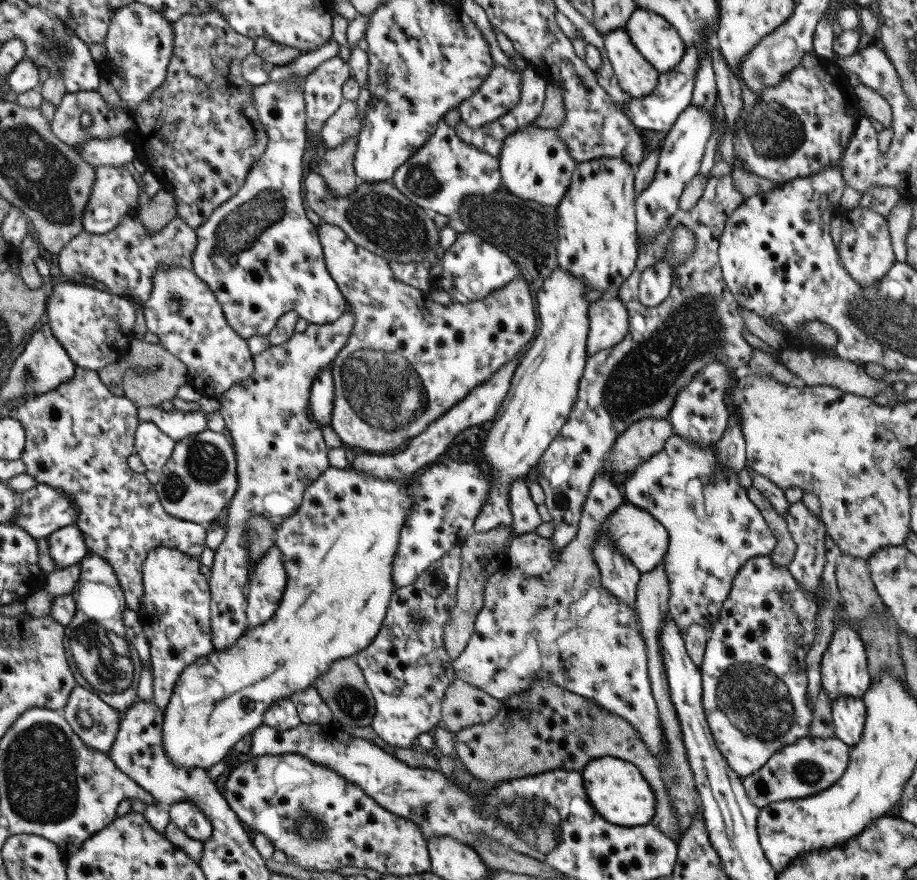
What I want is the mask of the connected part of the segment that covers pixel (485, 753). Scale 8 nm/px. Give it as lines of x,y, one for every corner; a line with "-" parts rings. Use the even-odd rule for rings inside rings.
536,678
529,685
529,689
523,691
523,693
517,693
513,697
501,701
500,709
491,720
483,724
466,726
453,733
453,748
467,772
473,778
485,782
490,787
498,782
539,774
543,771
559,769
581,771
587,763
591,763
593,759
600,757
612,757
629,762
639,769
654,794
655,814
649,823
656,826
661,833
670,838
675,844
681,838
674,817
673,806
676,804
667,800
666,787
663,785
660,767
651,758
650,750
647,750
631,724
620,716
600,707
595,701
573,694
568,690
563,690
548,680

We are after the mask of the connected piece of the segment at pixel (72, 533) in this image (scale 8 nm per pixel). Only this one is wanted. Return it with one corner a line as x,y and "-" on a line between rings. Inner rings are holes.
75,524
63,526
46,536
49,557
55,568
79,564
87,555
85,543

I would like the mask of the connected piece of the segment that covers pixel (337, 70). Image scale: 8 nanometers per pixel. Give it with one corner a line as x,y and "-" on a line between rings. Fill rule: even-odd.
334,56
317,65
304,80
302,97
306,140
314,152
318,152
319,145
324,146
320,138
320,127
342,103
342,87
349,78
348,64

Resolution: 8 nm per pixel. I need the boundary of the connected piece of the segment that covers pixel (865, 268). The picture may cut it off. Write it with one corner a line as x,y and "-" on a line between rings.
859,204
841,216
841,234
836,251
842,267
861,287
877,283
895,262
885,218
871,208
860,207

